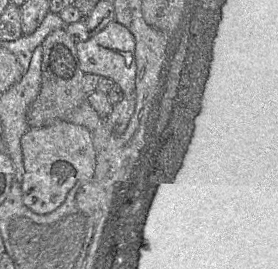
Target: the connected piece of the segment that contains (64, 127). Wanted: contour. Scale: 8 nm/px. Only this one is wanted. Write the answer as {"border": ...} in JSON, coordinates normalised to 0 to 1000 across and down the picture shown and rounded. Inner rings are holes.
{"border":[[[198,450],[155,472],[104,476],[76,509],[86,647],[79,747],[129,796],[165,799],[209,773],[281,680],[324,673],[342,628],[342,554],[327,491],[281,461]]]}

